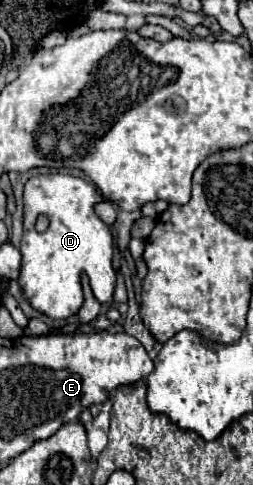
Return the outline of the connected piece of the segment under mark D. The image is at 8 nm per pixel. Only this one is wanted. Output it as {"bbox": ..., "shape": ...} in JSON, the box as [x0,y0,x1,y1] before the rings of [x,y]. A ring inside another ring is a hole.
{"bbox":[18,175,116,319],"shape":[[[38,175],[32,177],[26,187],[24,187],[24,259],[22,259],[22,269],[18,277],[18,285],[22,293],[26,295],[26,301],[40,313],[52,317],[52,319],[66,319],[68,315],[78,313],[84,297],[82,297],[82,283],[80,275],[86,273],[90,277],[90,287],[94,291],[94,297],[100,303],[110,305],[112,295],[114,295],[114,285],[116,285],[116,275],[112,267],[112,253],[114,253],[114,239],[108,229],[108,225],[94,213],[94,203],[96,199],[102,199],[98,191],[94,189],[92,183],[72,177],[72,175]],[[38,215],[48,215],[50,227],[46,233],[38,233],[34,229],[36,217]]]}

